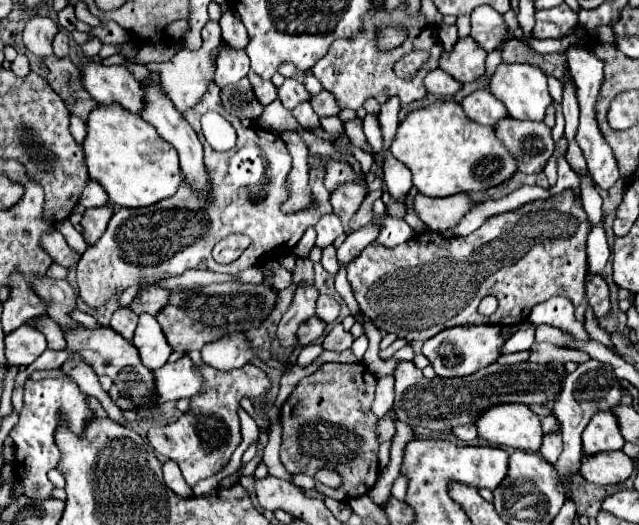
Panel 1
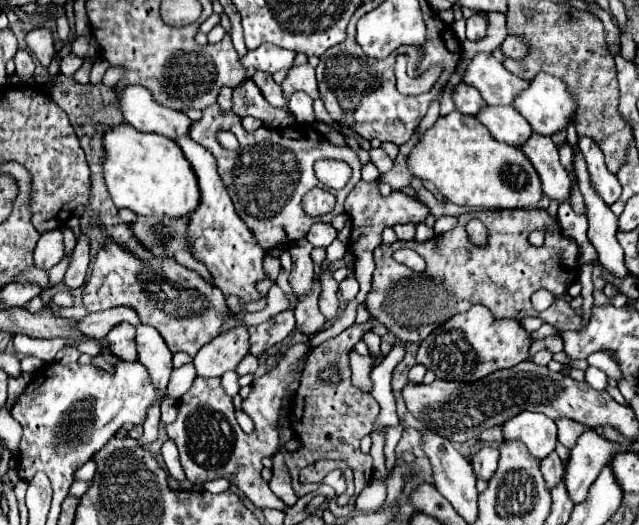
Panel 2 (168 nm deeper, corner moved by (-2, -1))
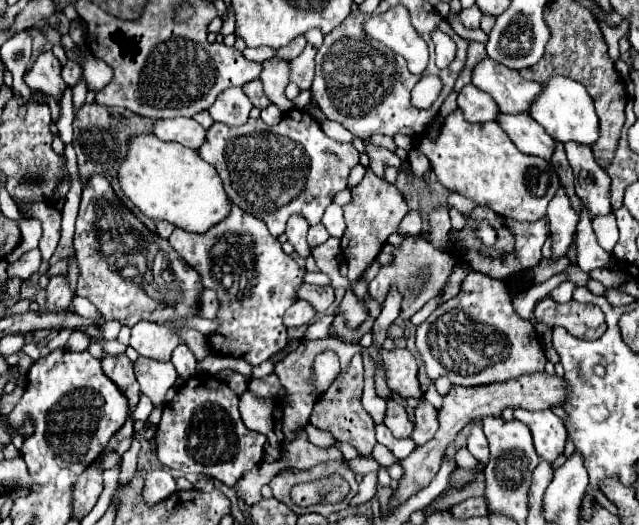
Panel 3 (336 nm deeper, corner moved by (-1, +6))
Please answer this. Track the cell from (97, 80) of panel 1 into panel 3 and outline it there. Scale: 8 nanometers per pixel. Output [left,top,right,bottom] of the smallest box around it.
[152,118,206,150]

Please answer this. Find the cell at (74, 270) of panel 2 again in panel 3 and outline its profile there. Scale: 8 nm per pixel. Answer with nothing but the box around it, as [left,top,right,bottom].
[46,274,74,310]

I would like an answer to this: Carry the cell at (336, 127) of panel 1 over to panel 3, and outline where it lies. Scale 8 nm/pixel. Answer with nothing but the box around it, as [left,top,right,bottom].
[366,144,402,178]

